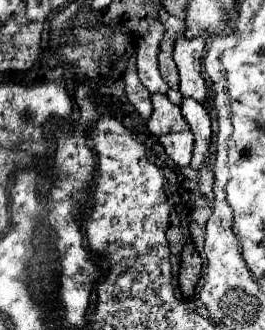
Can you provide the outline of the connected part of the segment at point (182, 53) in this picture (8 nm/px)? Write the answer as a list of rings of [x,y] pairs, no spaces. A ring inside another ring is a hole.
[[[207,34],[187,40],[179,38],[175,44],[175,64],[179,68],[179,88],[183,98],[193,98],[203,102],[207,96],[205,80],[201,76],[201,54],[205,48]]]

